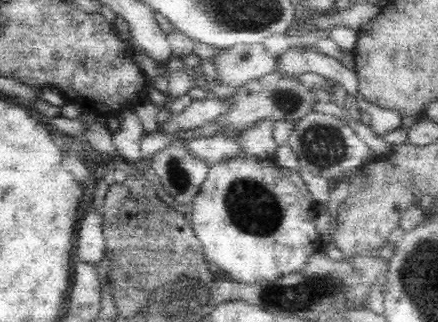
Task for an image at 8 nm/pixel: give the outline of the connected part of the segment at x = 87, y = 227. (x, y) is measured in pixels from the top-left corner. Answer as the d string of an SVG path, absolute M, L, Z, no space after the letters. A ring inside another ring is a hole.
M93 209L80 219L77 229L75 258L98 265L105 257L107 239L103 230L103 219Z

